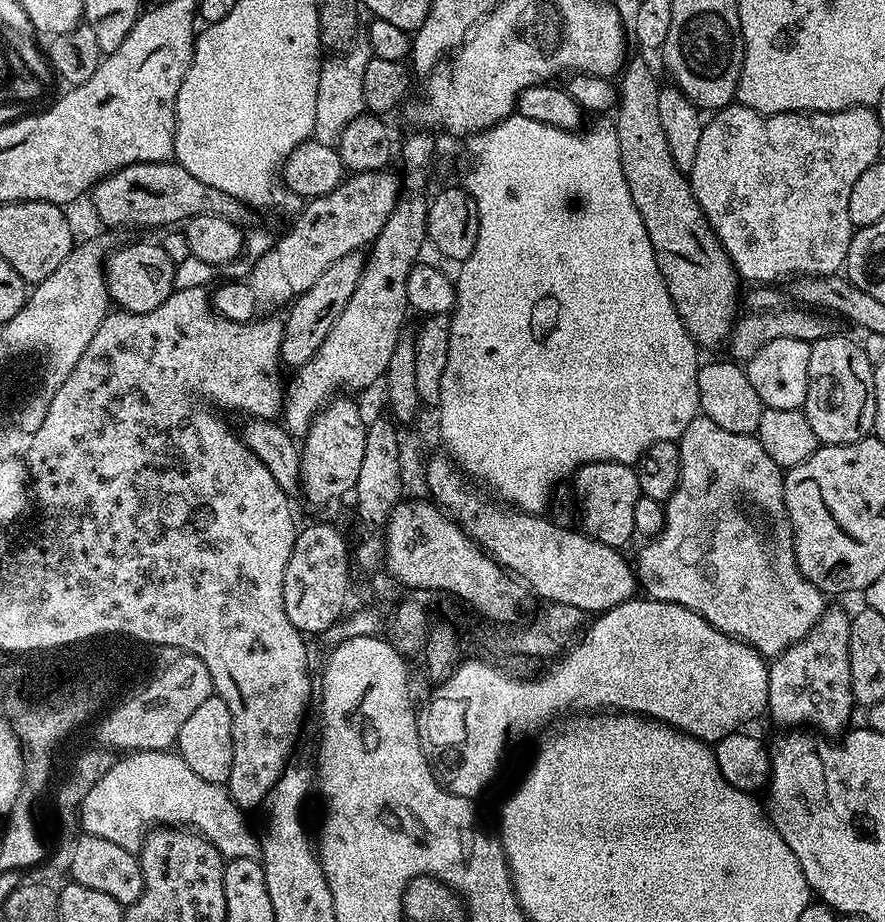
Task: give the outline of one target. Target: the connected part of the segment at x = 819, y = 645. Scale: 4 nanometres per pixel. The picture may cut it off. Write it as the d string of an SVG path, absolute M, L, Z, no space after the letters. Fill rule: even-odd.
M829 607L821 617L820 623L806 638L788 648L783 655L775 657L768 664L767 711L770 716L772 712L774 719L785 720L788 724L794 723L795 720L801 720L804 723L801 725L811 726L824 734L836 734L849 727L848 719L852 716L852 708L854 709L852 683L850 682L851 625L849 613L844 613L840 608Z

